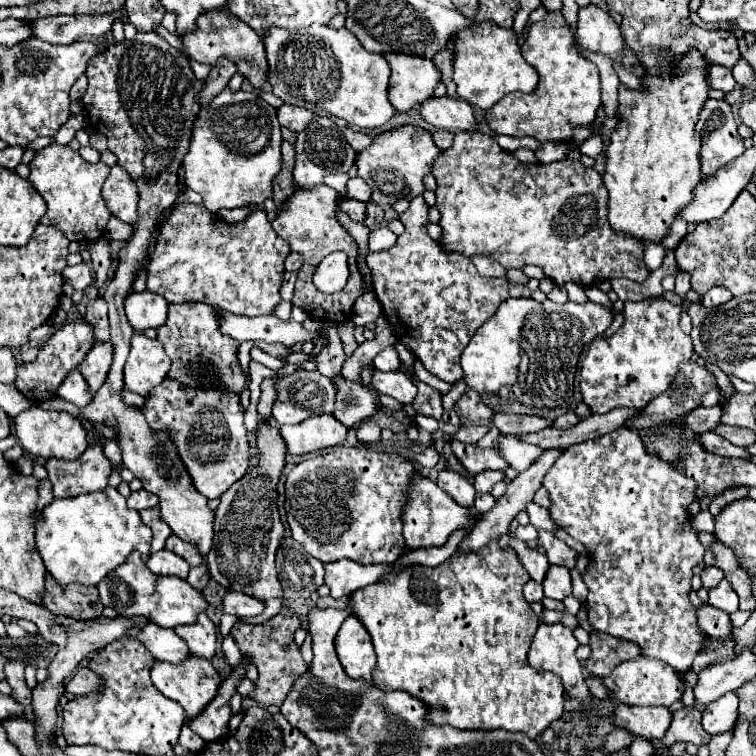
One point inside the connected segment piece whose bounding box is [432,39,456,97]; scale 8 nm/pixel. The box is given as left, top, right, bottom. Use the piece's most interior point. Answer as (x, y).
(444, 59)

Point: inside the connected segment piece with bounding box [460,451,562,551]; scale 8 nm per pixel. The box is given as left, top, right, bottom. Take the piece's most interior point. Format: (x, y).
(519, 493)

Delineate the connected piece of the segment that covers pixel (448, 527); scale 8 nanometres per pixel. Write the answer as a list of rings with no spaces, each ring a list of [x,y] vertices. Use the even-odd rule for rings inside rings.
[[[416,471],[412,477],[410,491],[408,491],[406,511],[402,511],[402,531],[404,531],[406,545],[410,549],[444,545],[452,531],[456,531],[460,527],[472,527],[470,515],[472,515],[470,509],[454,503],[454,499],[450,499],[450,495],[446,495],[434,481],[430,481],[428,477],[424,477]]]

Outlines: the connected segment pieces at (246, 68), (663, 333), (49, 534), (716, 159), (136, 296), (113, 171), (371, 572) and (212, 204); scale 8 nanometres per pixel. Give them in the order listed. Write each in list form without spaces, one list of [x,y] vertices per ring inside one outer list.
[[[208,11],[206,15],[198,17],[198,31],[190,31],[182,35],[182,45],[188,53],[190,59],[198,61],[198,63],[208,63],[214,65],[220,57],[228,57],[238,65],[238,71],[250,79],[250,83],[256,89],[262,89],[262,85],[266,83],[266,51],[264,51],[264,43],[258,37],[258,33],[242,23],[238,17],[226,13],[226,11]]]
[[[664,297],[640,303],[626,303],[622,327],[608,339],[596,337],[582,361],[582,399],[594,413],[608,413],[616,407],[644,409],[654,397],[664,393],[678,371],[680,361],[694,353],[692,339],[680,329],[680,305]]]
[[[106,487],[98,493],[86,493],[72,499],[54,499],[42,515],[34,513],[34,551],[44,561],[46,571],[60,583],[98,585],[112,569],[122,565],[132,551],[148,559],[150,527],[142,525],[138,511],[126,507],[126,499],[114,489]]]
[[[708,99],[698,121],[702,133],[700,165],[704,175],[734,161],[744,153],[744,139],[738,135],[732,109],[726,101]]]
[[[152,291],[130,293],[126,299],[126,317],[134,331],[144,331],[150,327],[160,327],[166,323],[168,301]]]
[[[120,165],[110,167],[110,175],[104,183],[102,197],[110,209],[110,213],[126,223],[134,223],[138,219],[136,205],[138,205],[138,189],[134,181]]]
[[[340,559],[338,563],[324,565],[324,569],[324,583],[330,589],[330,595],[334,599],[340,599],[352,595],[352,591],[364,589],[366,585],[374,583],[382,573],[388,573],[392,565],[360,565],[348,559]]]
[[[228,87],[218,93],[208,107],[202,107],[198,119],[194,121],[190,149],[182,161],[182,183],[200,193],[206,209],[210,213],[218,213],[220,209],[234,209],[246,203],[264,203],[264,199],[272,197],[272,179],[278,175],[282,165],[280,153],[282,133],[276,117],[276,109],[260,99],[258,91],[230,91]]]

